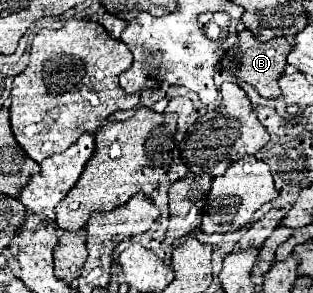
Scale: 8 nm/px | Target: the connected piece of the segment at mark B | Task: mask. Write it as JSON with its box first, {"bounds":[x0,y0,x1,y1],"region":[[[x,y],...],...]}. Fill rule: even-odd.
{"bounds":[221,31,293,99],"region":[[[241,31],[239,33],[239,41],[241,41],[239,47],[233,47],[223,57],[221,69],[225,69],[231,75],[235,75],[235,77],[251,83],[263,97],[267,97],[267,99],[279,99],[281,97],[281,89],[279,89],[277,81],[279,81],[279,77],[285,71],[287,55],[291,53],[293,43],[287,43],[287,39],[273,39],[273,41],[261,43],[261,41],[257,41],[257,37],[251,31]]]}

